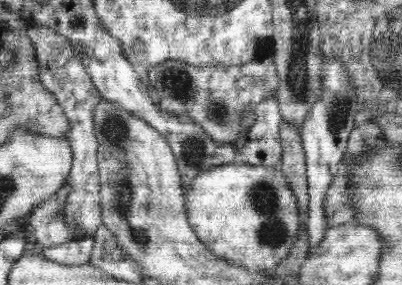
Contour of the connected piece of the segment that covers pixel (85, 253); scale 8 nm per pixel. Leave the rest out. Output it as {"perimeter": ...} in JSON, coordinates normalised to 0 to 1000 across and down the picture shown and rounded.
{"perimeter":[[[234,832],[174,842],[144,863],[97,874],[100,891],[114,909],[159,930],[204,930],[224,923]]]}

